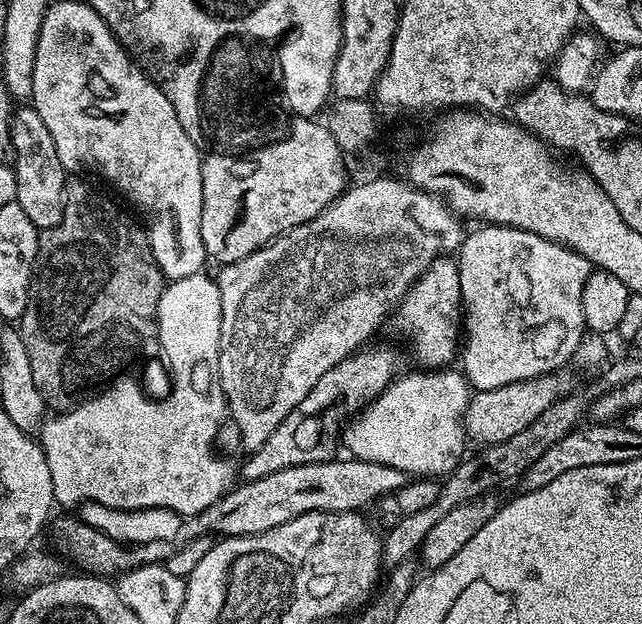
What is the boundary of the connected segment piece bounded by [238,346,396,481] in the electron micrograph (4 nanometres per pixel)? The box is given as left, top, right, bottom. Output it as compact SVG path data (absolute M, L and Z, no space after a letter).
M384 346L369 348L353 352L338 362L334 370L326 370L326 374L318 378L314 390L310 390L310 394L306 394L306 398L302 398L302 402L298 402L298 406L294 406L286 418L282 418L278 430L274 430L274 434L262 442L257 452L247 457L244 465L239 465L238 476L241 481L264 478L287 467L326 463L337 455L336 439L340 436L344 419L347 416L355 417L373 399L374 394L383 392L394 378L392 368L396 360L395 352Z

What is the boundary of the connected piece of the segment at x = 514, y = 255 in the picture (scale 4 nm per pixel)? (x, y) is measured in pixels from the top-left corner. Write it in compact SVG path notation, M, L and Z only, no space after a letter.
M476 226L469 231L458 249L458 278L460 279L460 302L462 305L462 371L469 385L477 392L494 390L498 386L510 386L510 382L534 380L537 376L545 376L547 372L563 369L567 360L571 361L576 354L576 347L586 335L582 318L582 288L586 286L586 278L593 272L593 265L565 244L555 244L533 232L523 232L520 228L503 226Z

